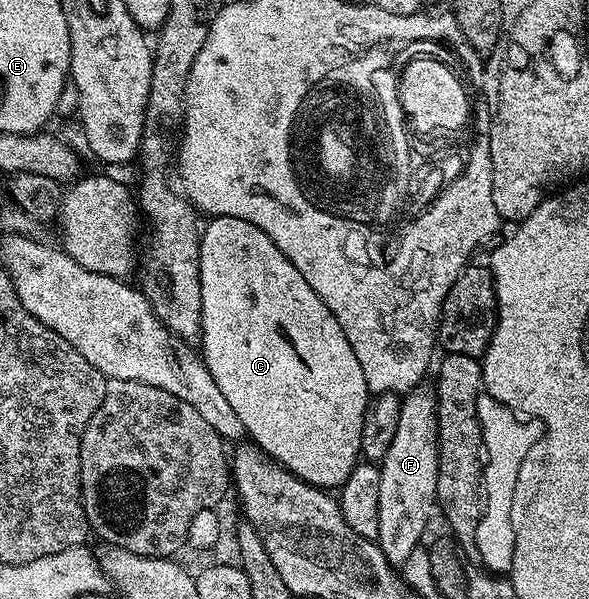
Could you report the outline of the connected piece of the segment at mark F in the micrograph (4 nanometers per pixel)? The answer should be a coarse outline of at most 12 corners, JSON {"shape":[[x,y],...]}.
{"shape":[[434,388],[401,399],[376,543],[401,567],[438,502]]}

